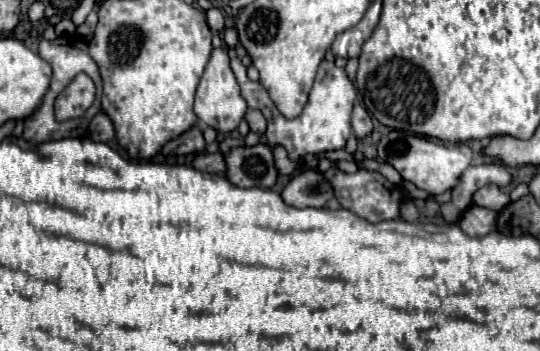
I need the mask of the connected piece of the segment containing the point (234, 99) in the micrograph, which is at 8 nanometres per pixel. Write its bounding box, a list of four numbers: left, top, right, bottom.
[194,48,246,134]

